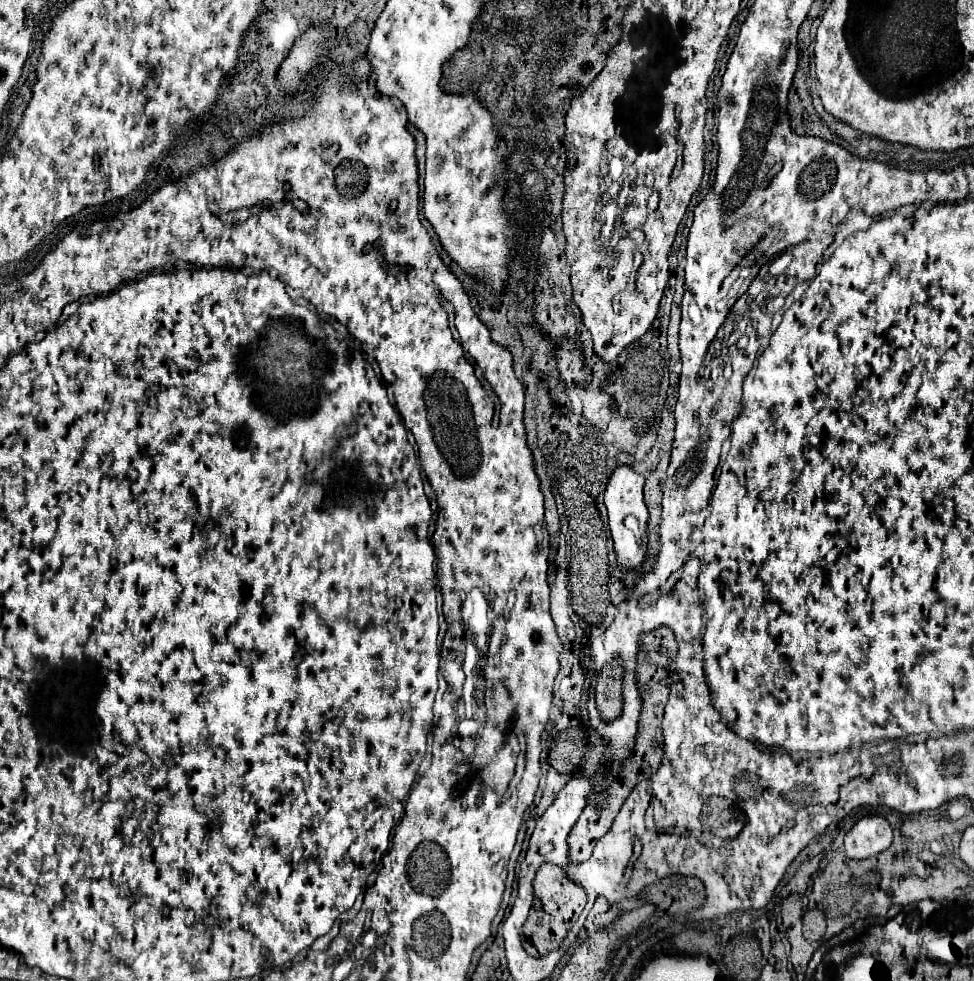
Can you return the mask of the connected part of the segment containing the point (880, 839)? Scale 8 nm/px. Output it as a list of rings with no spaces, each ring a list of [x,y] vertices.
[[[881,816],[861,818],[845,836],[845,854],[851,860],[867,860],[887,850],[893,840],[889,822]]]

